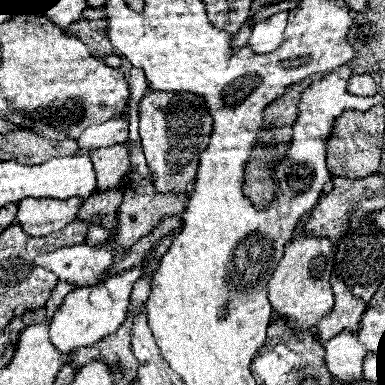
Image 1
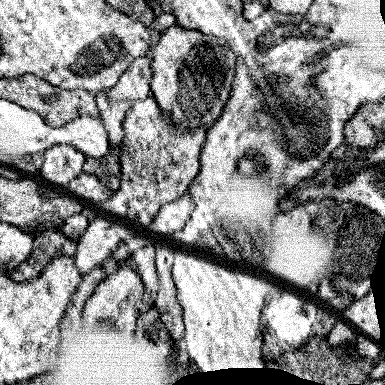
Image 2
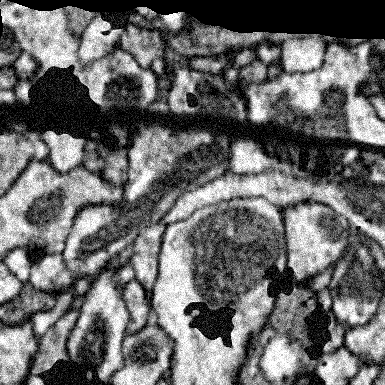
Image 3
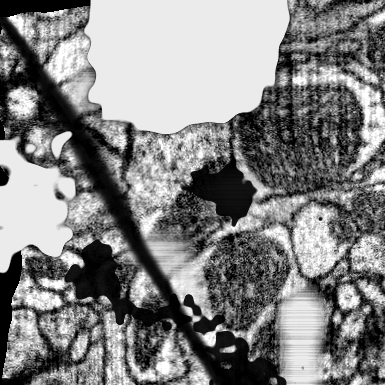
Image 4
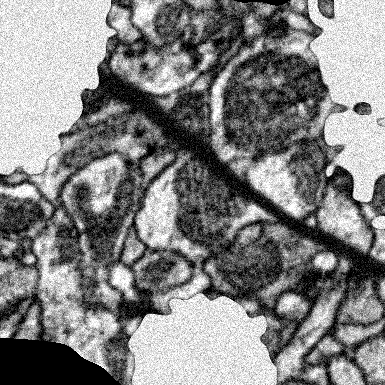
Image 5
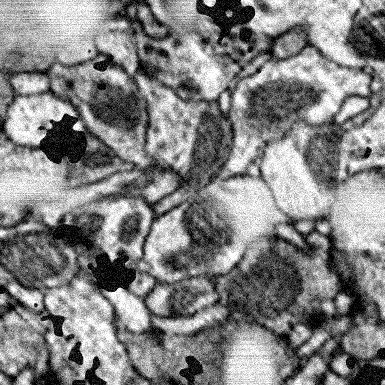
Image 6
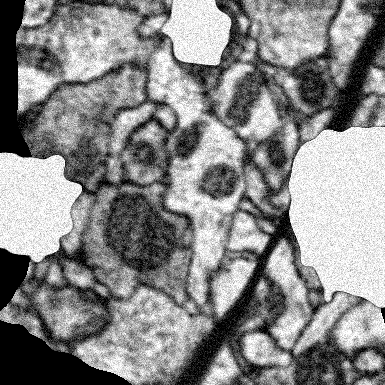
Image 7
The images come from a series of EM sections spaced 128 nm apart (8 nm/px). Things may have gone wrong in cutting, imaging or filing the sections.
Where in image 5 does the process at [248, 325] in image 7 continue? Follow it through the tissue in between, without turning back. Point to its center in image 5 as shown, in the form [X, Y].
[288, 186]

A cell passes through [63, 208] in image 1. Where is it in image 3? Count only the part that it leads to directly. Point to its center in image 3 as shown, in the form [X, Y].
[67, 148]

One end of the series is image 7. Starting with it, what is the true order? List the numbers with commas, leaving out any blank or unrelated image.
7, 6, 5, 4, 3, 2, 1

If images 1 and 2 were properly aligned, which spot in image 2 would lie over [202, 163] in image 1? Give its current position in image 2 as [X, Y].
[205, 135]

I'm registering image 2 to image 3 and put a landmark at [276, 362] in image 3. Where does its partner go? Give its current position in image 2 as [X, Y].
[286, 316]

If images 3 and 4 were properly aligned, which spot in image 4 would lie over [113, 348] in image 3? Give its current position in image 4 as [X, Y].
[159, 356]

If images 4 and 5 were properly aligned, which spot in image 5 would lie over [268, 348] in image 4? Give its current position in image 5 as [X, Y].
[238, 279]

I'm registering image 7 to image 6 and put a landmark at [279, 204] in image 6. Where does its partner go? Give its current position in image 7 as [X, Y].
[201, 265]

